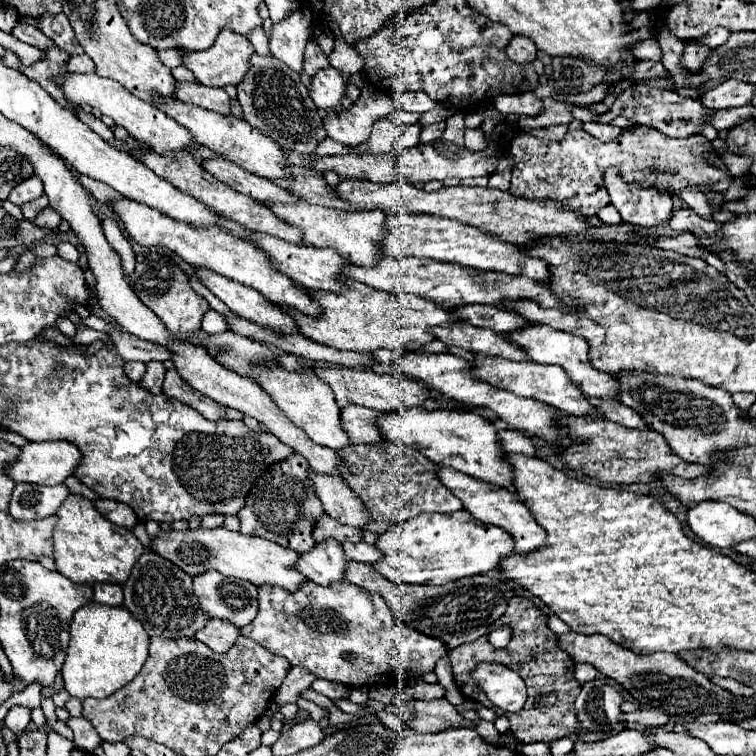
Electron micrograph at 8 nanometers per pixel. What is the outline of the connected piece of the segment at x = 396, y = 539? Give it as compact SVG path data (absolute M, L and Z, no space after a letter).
M455 511L451 515L423 513L391 525L379 535L375 547L383 553L383 559L373 563L373 569L385 579L397 585L443 585L495 569L499 561L513 551L515 543L501 527L485 525L467 511Z

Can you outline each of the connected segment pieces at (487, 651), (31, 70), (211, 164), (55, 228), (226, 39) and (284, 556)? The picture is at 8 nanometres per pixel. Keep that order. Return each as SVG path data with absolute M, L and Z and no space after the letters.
M513 597L507 605L507 611L499 617L499 621L493 627L499 625L509 625L513 635L507 647L503 649L495 649L487 637L477 639L475 643L465 643L463 647L457 647L455 651L451 651L449 659L451 659L451 667L453 667L453 677L457 683L457 689L463 693L465 699L473 697L475 691L475 681L471 679L471 671L479 665L479 663L499 663L505 665L509 669L513 669L515 673L519 673L519 677L525 681L527 685L527 703L519 713L505 713L511 721L511 731L517 737L517 741L521 743L553 743L561 737L571 737L577 739L579 735L583 735L579 723L577 723L577 715L575 715L575 699L581 691L581 685L575 681L573 677L573 667L575 663L571 661L571 657L567 657L565 651L561 651L559 643L557 643L557 635L547 627L547 615L533 605L531 599L523 599L523 597Z
M49 47L49 49L45 51L43 59L39 59L37 63L33 63L33 65L28 67L22 65L20 71L29 79L37 81L47 93L51 93L51 97L53 97L57 103L63 103L65 107L69 107L71 111L75 111L75 107L71 107L69 103L65 103L61 89L55 87L55 83L51 81L53 77L63 75L63 71L67 71L67 59L69 59L69 55L67 55L65 51L61 51L59 47Z
M203 159L201 167L211 173L215 179L219 179L221 183L229 185L231 189L253 197L255 201L283 201L283 203L291 203L297 201L295 197L287 195L287 191L283 191L279 185L275 185L273 181L253 175L249 171L243 171L241 167L237 167L235 163L227 161L227 159Z
M47 207L47 209L43 209L41 213L39 213L39 217L35 219L35 223L41 227L41 229L47 229L47 231L51 231L51 233L59 233L59 223L61 223L61 217L59 217L59 213L57 211L53 211L51 207Z
M229 29L219 31L217 41L205 49L205 51L187 51L181 49L183 65L195 75L195 79L207 87L225 87L225 85L239 85L243 75L247 73L247 59L253 53L253 45L247 41L247 37L233 33Z
M225 527L217 529L169 529L169 531L159 531L159 535L151 541L151 551L171 563L175 563L179 569L189 573L191 577L201 575L203 571L215 569L227 577L239 577L247 579L253 585L279 585L285 587L287 591L295 591L299 583L303 583L303 575L295 569L295 563L299 559L299 553L285 549L273 541L253 537L253 535L243 535L243 533L233 533Z

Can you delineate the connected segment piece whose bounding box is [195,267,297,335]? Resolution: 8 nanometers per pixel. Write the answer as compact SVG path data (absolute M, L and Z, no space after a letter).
M195 267L199 281L215 295L219 297L235 315L245 317L249 321L255 321L263 327L271 327L281 333L295 333L295 321L281 313L273 303L269 303L259 291L241 285L237 281L231 281L215 271L209 271L205 267Z

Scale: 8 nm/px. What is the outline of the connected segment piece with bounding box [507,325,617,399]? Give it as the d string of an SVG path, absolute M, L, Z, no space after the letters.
M529 325L529 327L523 327L523 329L507 335L507 341L517 345L519 349L523 349L527 353L529 361L559 365L569 375L569 379L585 393L585 397L617 399L617 395L615 395L615 379L611 379L609 373L603 373L603 371L591 367L591 363L589 363L589 347L581 337L551 329L547 325Z

